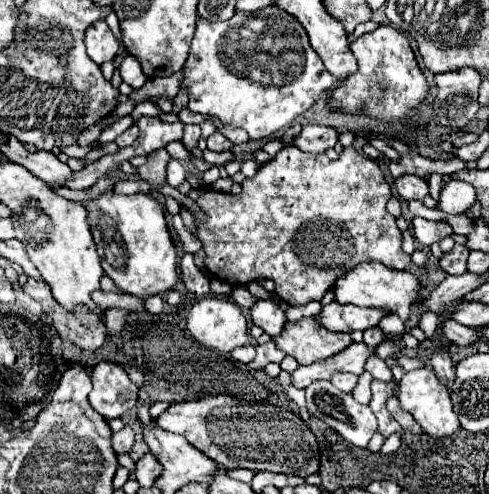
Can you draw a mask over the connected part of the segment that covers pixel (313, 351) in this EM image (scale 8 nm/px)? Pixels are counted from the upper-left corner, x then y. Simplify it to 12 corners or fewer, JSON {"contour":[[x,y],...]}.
{"contour":[[313,318],[287,322],[273,338],[299,364],[315,364],[351,346],[349,334]]}

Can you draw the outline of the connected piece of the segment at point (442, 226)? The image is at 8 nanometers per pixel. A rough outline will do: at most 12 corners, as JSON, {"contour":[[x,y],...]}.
{"contour":[[413,218],[413,236],[431,246],[453,234],[449,222]]}

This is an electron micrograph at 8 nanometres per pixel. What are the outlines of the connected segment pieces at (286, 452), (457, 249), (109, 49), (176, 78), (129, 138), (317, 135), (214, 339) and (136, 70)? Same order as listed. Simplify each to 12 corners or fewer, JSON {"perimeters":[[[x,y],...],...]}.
{"perimeters":[[[231,396],[157,424],[223,470],[303,478],[319,446],[295,412]],[[455,244],[439,264],[447,274],[463,274],[469,248]],[[105,20],[87,28],[85,46],[95,64],[113,60],[119,42]],[[181,71],[149,78],[129,97],[136,103],[150,97],[173,100],[180,89]],[[137,124],[127,128],[115,142],[129,146],[139,136]],[[303,126],[295,146],[325,154],[337,142],[331,126]],[[207,296],[187,328],[199,344],[231,352],[249,342],[239,306]],[[131,54],[119,74],[131,88],[141,86],[141,66]]]}

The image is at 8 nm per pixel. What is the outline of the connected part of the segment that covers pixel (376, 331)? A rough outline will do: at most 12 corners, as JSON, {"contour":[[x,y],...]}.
{"contour":[[375,326],[363,332],[363,342],[375,348],[383,342],[381,328]]}

